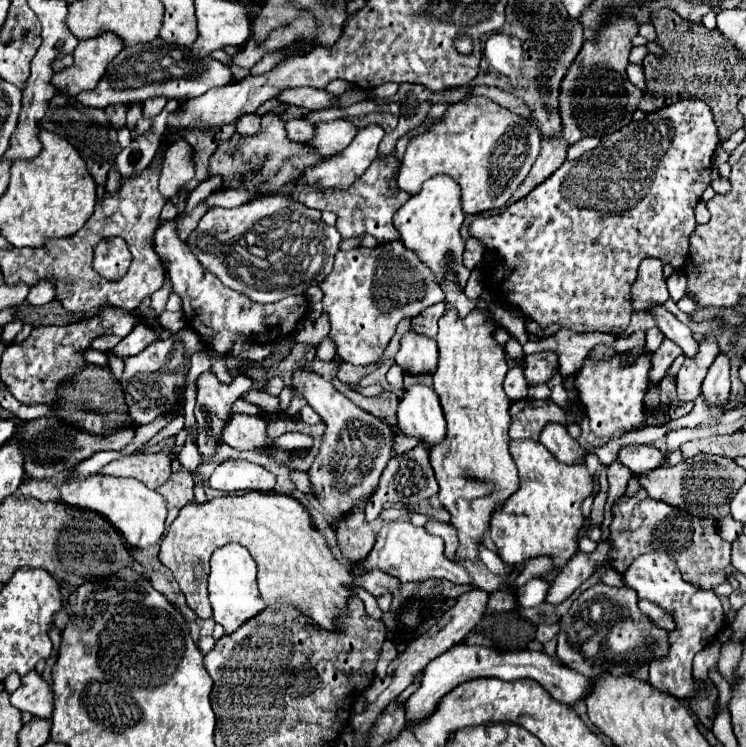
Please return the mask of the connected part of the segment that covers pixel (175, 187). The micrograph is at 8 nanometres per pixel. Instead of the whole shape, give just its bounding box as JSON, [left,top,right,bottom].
[160,140,194,194]

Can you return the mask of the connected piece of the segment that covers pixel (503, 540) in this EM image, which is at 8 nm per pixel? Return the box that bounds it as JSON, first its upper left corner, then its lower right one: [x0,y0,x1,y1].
[490,440,594,566]

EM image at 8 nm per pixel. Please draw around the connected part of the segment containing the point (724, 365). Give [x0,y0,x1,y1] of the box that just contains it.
[702,352,730,404]

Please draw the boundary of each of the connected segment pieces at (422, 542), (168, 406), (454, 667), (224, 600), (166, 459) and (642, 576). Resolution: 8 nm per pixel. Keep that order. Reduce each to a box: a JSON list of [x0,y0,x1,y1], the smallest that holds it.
[[366,522,472,584],[120,330,200,426],[406,644,592,724],[208,544,266,634],[100,446,174,490],[622,552,726,698]]

